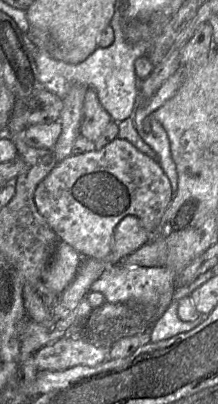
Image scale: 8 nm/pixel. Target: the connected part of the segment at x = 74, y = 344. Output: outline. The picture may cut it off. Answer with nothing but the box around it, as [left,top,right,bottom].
[34,335,109,371]

